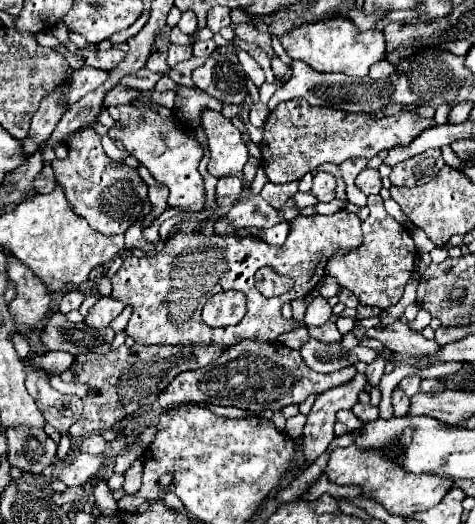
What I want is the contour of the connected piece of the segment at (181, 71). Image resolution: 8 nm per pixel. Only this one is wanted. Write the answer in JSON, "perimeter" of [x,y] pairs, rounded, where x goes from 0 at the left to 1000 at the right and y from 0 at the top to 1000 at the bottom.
{"perimeter":[[[400,111],[400,115],[379,118],[379,122],[371,122],[366,130],[358,130],[358,134],[349,137],[349,145],[358,145],[371,160],[408,164],[408,160],[404,160],[404,137],[408,137],[408,130],[425,126],[429,118],[434,118],[434,111]]]}

